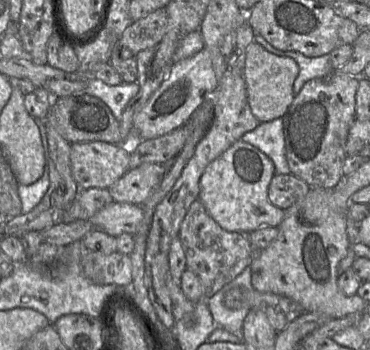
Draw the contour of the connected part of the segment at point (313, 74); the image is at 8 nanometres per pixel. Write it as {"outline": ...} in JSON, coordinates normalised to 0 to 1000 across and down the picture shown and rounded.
{"outline":[[[700,97],[686,100],[686,117],[711,131],[724,149],[762,163],[781,163],[800,174],[808,189],[808,209],[792,243],[795,271],[814,260],[830,231],[854,223],[884,223],[903,206],[889,154],[865,163],[832,163],[803,146],[762,146],[738,134]]]}

